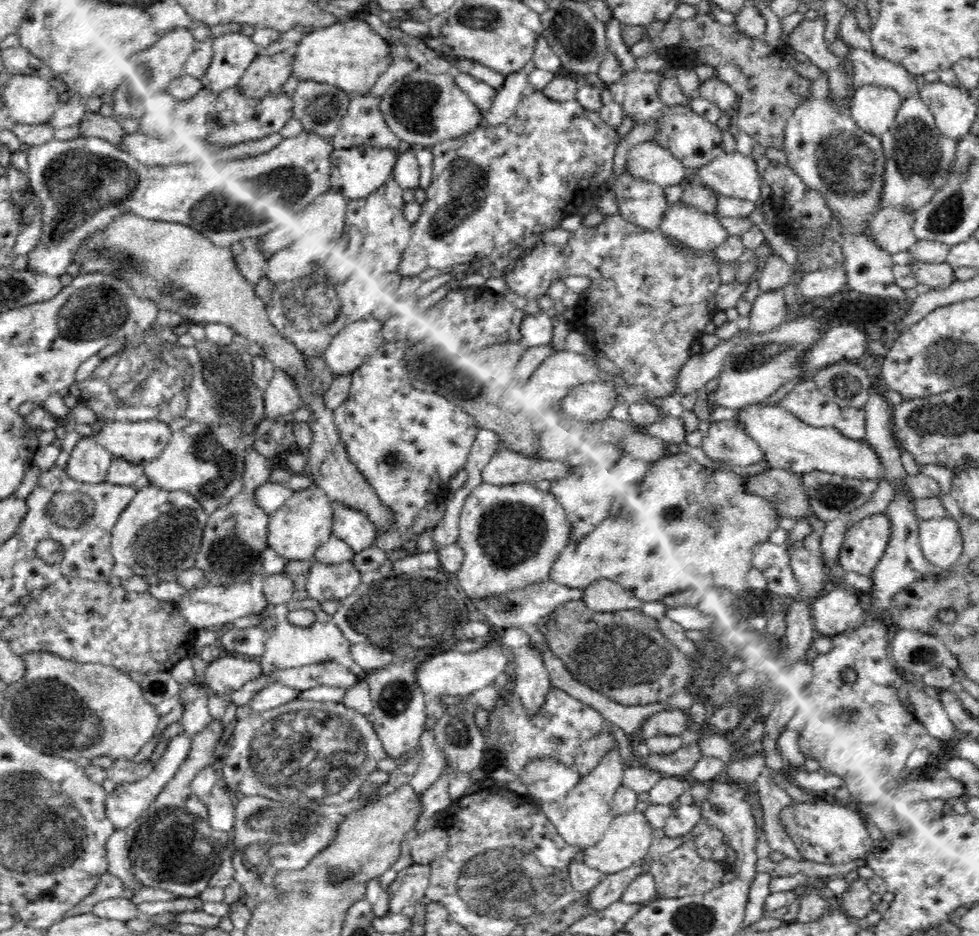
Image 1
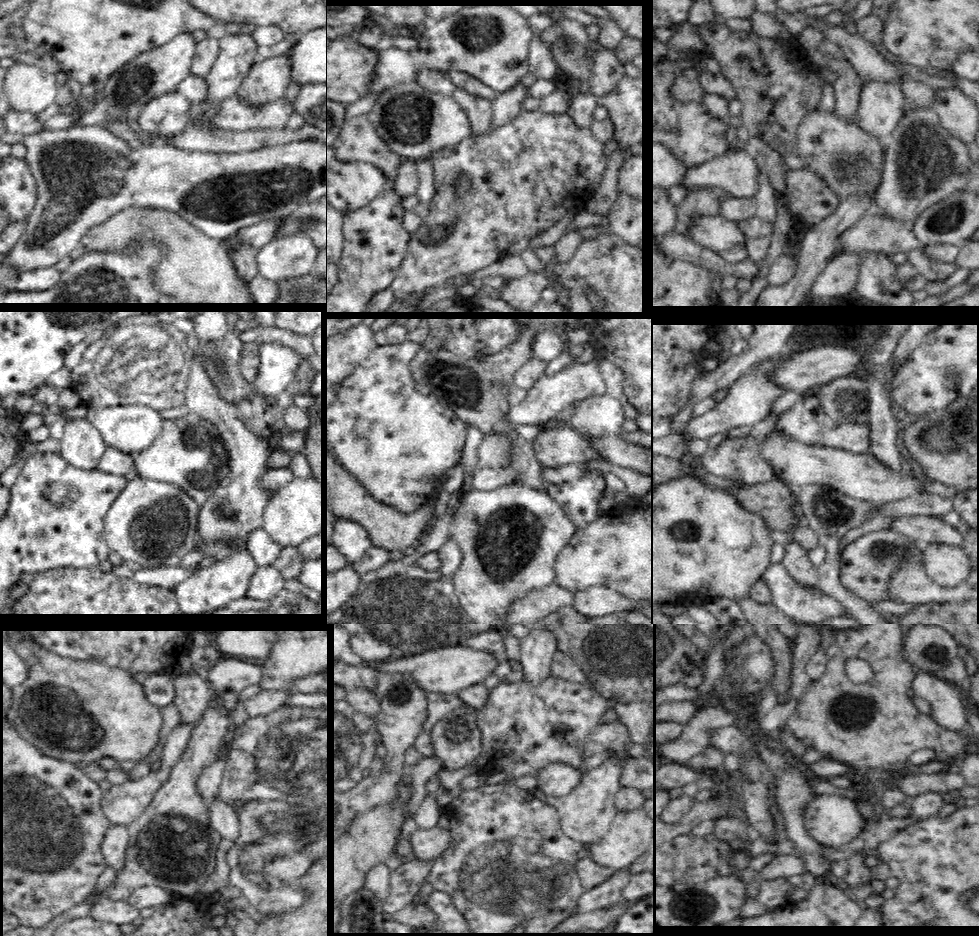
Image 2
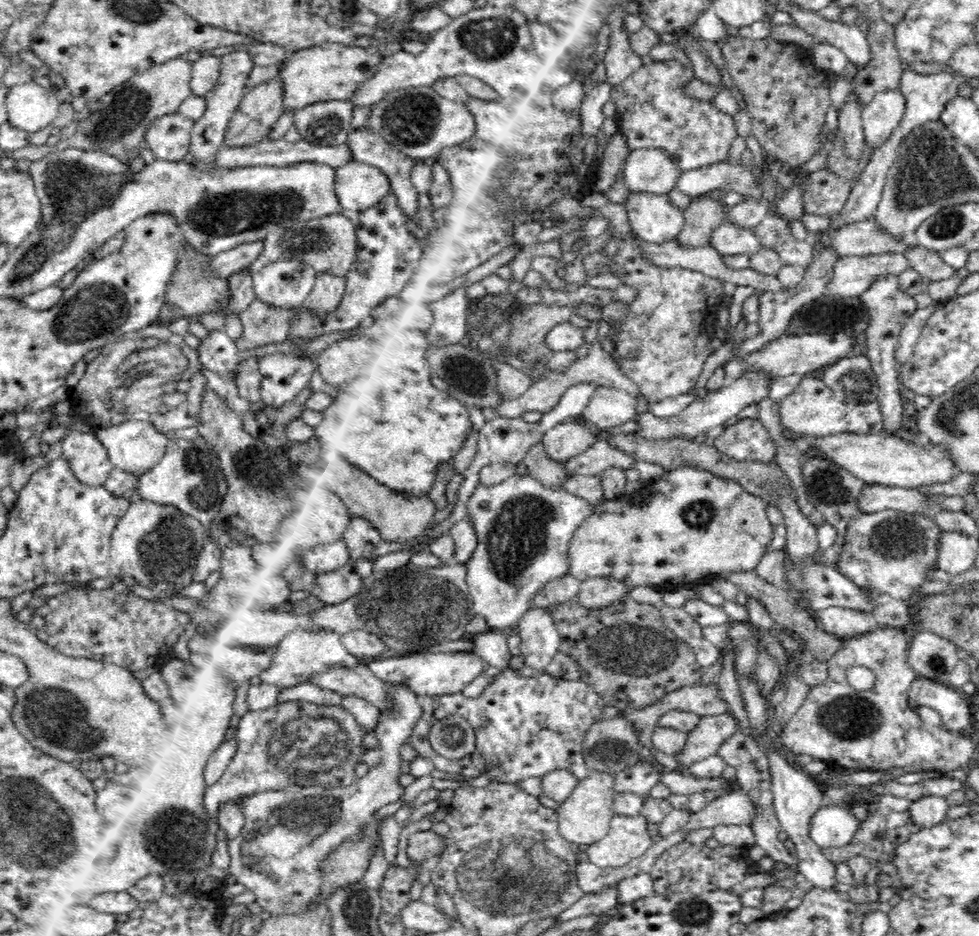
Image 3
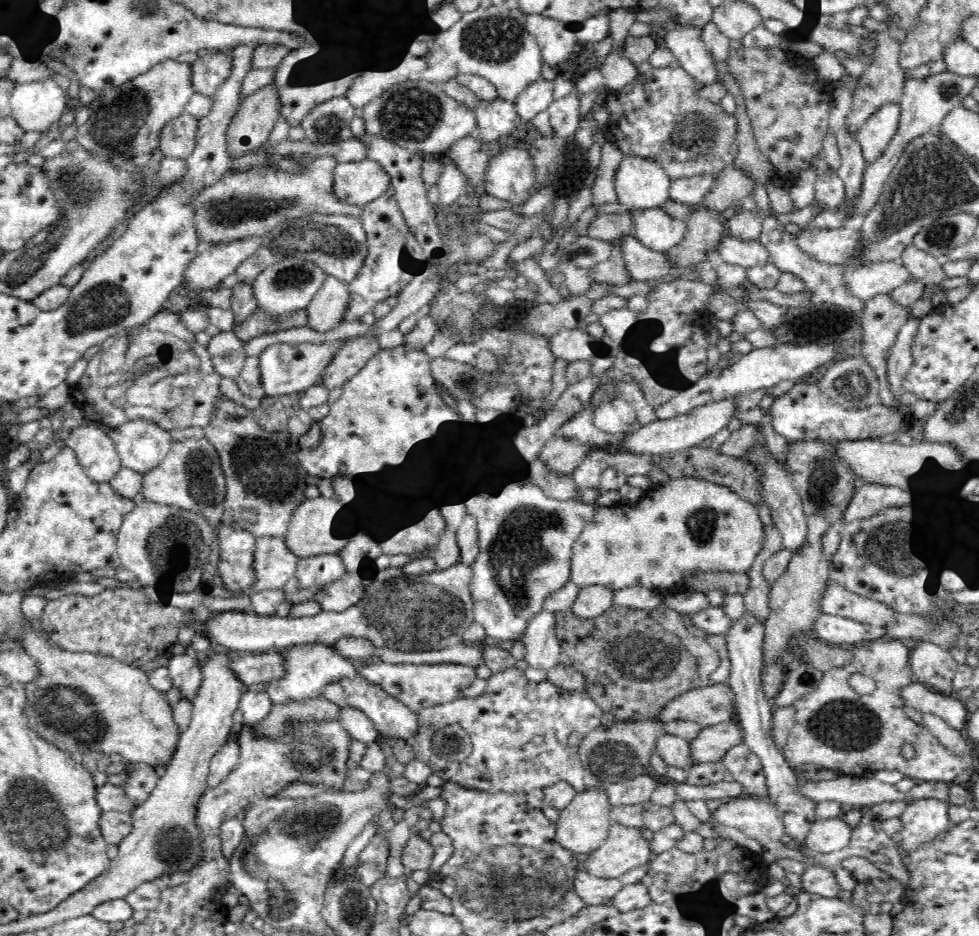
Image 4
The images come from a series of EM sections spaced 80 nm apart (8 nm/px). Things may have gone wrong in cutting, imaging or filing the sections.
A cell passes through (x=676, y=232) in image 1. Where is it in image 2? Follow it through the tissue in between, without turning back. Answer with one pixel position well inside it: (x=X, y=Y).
(x=716, y=233)

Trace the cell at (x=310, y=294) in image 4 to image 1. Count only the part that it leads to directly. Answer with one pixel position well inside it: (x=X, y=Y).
(x=304, y=257)

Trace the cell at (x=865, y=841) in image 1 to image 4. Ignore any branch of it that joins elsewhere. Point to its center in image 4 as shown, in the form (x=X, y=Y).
(x=828, y=836)

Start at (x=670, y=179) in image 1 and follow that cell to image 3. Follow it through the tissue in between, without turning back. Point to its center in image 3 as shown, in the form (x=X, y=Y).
(x=648, y=171)

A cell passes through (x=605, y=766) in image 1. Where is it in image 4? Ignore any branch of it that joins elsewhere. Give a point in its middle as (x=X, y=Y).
(x=583, y=828)

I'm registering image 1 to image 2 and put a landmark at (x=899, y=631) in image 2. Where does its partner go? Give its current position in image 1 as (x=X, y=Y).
(x=891, y=637)

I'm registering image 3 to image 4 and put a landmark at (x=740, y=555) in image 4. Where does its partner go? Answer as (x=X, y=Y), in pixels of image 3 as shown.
(x=743, y=550)

